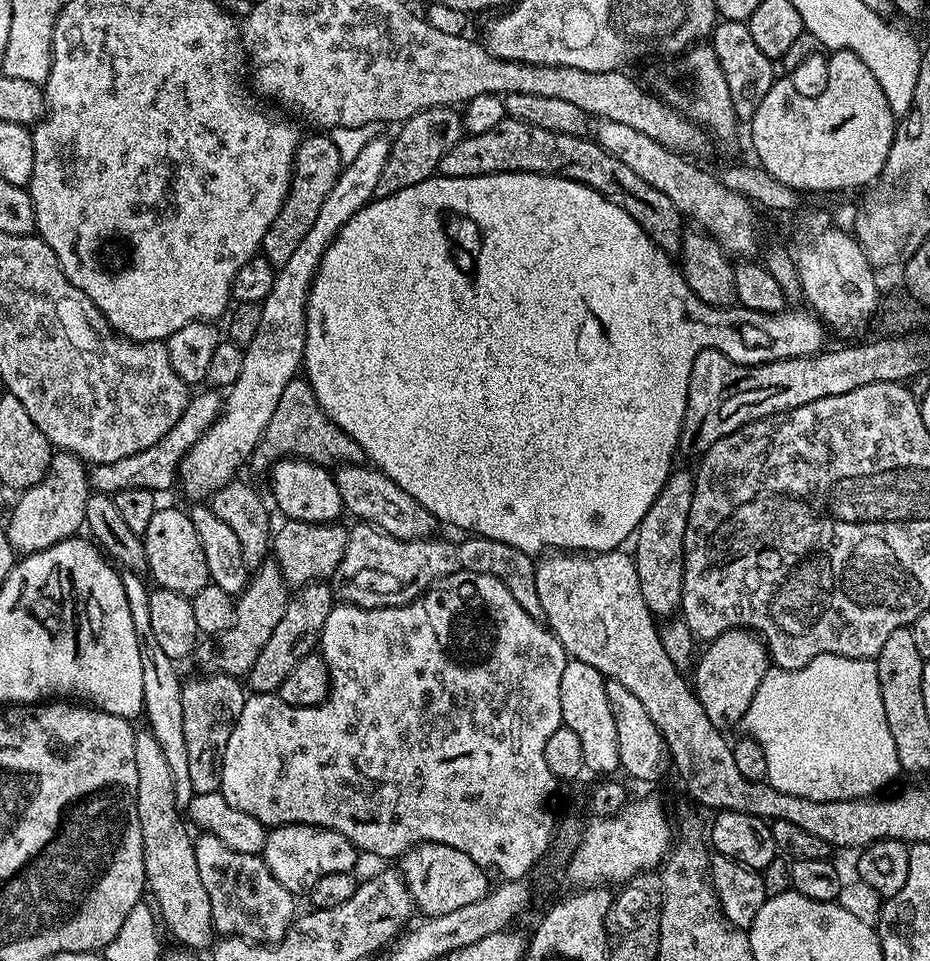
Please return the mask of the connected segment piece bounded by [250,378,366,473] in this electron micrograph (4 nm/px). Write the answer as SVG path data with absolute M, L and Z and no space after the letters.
M307 378L294 379L286 390L282 390L274 418L270 418L270 426L266 426L262 438L256 443L250 464L258 471L267 473L272 465L289 454L294 454L295 459L325 466L336 466L341 462L364 464L366 460L362 446L358 446L358 442L354 442L354 438L350 438L350 434L346 434L346 430L339 428L322 410Z

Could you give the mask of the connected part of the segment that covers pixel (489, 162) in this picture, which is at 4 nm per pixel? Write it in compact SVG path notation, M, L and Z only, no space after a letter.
M505 118L501 124L485 132L474 132L461 136L459 142L450 146L446 154L442 154L439 175L450 178L474 178L489 176L499 172L533 172L543 176L561 176L579 184L598 190L598 194L607 196L656 243L656 247L669 254L679 253L686 231L685 217L662 194L662 190L654 190L650 182L638 178L626 162L614 158L614 154L597 144L595 139L587 135L571 136L570 134L554 134L550 130L542 130L542 126L530 126L526 122L518 122Z

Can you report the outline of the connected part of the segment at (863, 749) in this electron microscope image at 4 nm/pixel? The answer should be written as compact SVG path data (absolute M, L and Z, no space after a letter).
M822 654L793 672L769 667L746 710L742 728L766 753L767 783L798 798L818 802L872 798L883 793L895 776L901 775L894 734L890 734L886 706L882 706L875 659L855 660L838 654Z

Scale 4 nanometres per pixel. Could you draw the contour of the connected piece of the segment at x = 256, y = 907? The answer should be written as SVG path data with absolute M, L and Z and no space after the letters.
M200 834L194 840L194 858L198 858L198 874L210 898L212 924L221 937L241 936L244 940L274 944L287 934L298 915L297 897L270 874L263 855L230 850L226 842Z

